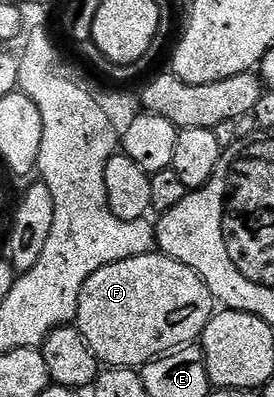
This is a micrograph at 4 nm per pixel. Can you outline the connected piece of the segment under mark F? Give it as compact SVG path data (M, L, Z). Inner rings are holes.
M152 253L97 269L81 289L75 323L100 364L142 369L161 355L194 344L212 314L213 300L201 277L168 255Z

